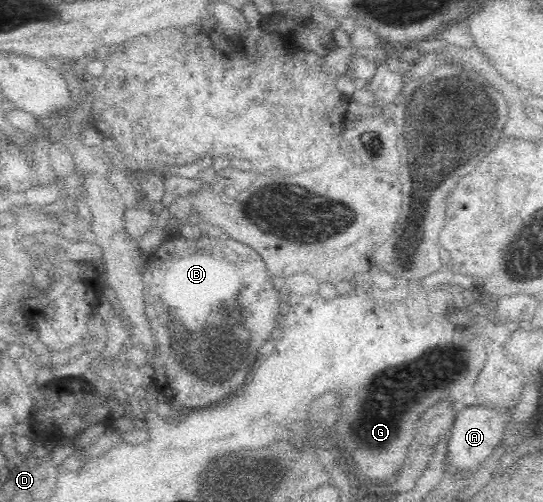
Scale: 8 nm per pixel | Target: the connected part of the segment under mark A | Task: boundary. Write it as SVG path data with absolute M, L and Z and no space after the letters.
M466 407L462 409L451 425L448 435L448 454L446 455L447 470L456 472L480 469L492 455L494 449L505 440L504 431L512 421L512 413L502 413L500 409L486 409L486 407Z

